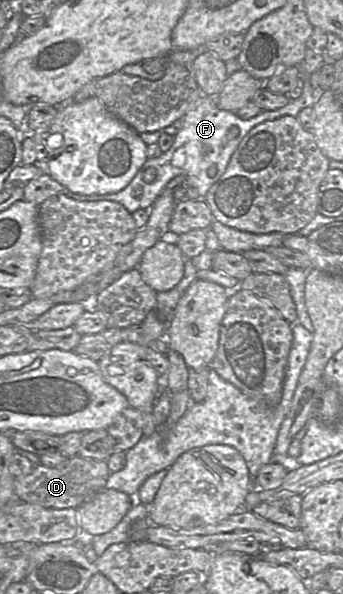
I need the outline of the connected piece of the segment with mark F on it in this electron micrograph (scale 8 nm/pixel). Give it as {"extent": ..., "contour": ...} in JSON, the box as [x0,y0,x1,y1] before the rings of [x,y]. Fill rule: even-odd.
{"extent":[64,76,323,214],"contour":[[[309,76],[304,79],[304,88],[302,94],[297,99],[292,99],[284,107],[273,111],[262,111],[259,115],[248,119],[240,119],[236,113],[221,110],[216,104],[216,97],[202,95],[192,110],[187,112],[184,118],[183,127],[174,136],[174,142],[171,148],[162,153],[159,157],[148,158],[141,169],[136,173],[130,184],[123,190],[111,194],[91,194],[83,195],[74,193],[64,189],[64,193],[74,200],[78,201],[113,201],[122,204],[128,212],[133,214],[138,209],[149,210],[159,194],[165,189],[166,184],[173,178],[184,175],[187,179],[189,188],[195,188],[199,197],[202,199],[208,190],[214,185],[224,174],[230,162],[230,159],[244,137],[257,125],[278,119],[283,116],[297,117],[301,110],[312,107],[319,99],[323,91],[316,91],[309,80]],[[232,127],[239,129],[237,137],[227,140],[227,134]],[[153,167],[156,170],[156,178],[152,183],[146,183],[143,180],[144,172],[147,168]],[[136,190],[142,190],[139,199],[134,197]]]}

